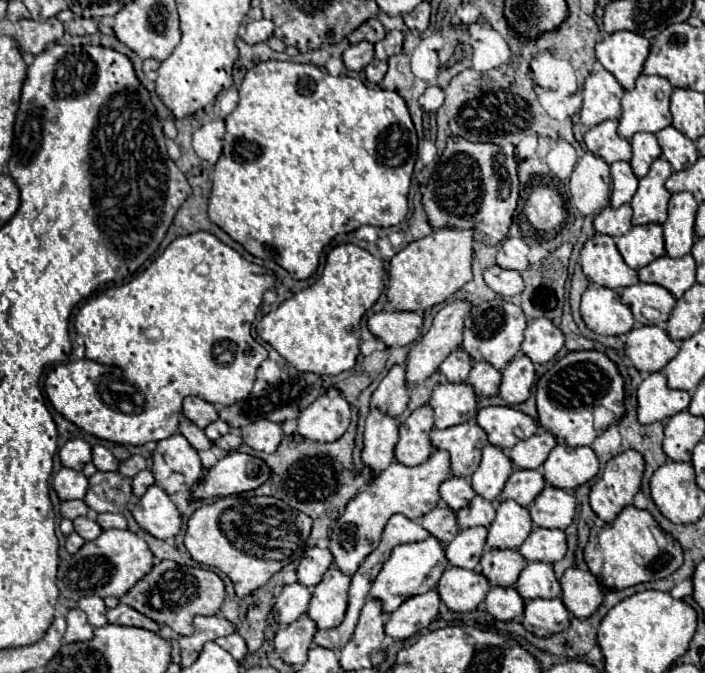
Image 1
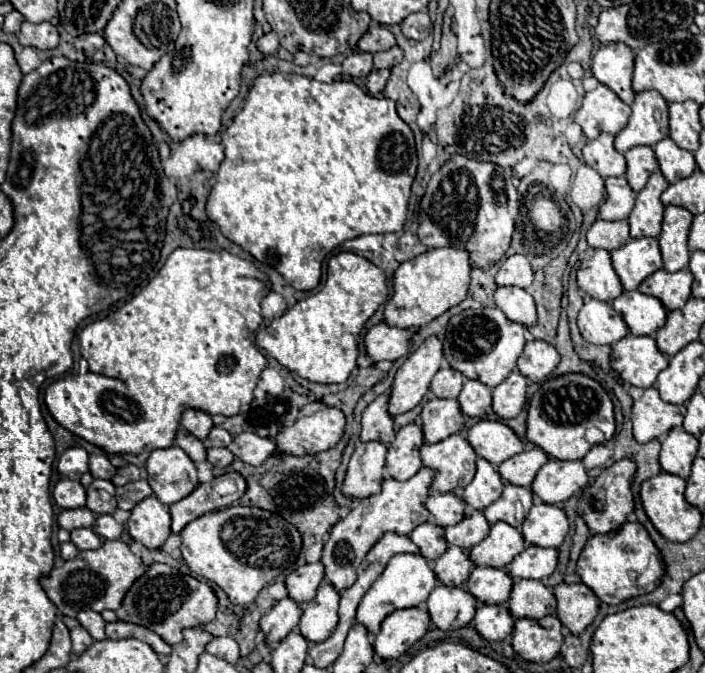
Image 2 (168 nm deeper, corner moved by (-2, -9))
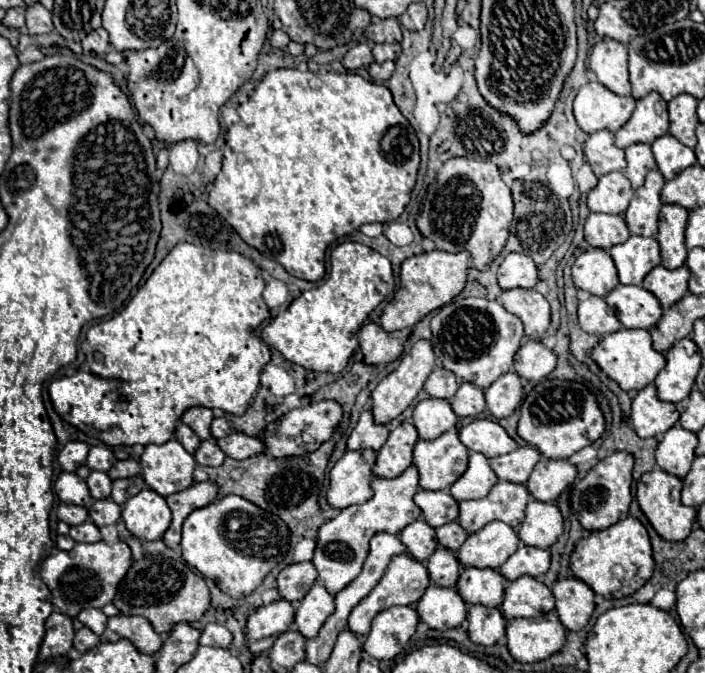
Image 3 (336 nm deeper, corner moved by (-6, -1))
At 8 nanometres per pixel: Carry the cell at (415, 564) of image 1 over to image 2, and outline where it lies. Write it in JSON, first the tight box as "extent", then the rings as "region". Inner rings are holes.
{"extent":[356,555,436,635],"region":[[[394,555],[384,573],[374,581],[374,585],[368,589],[368,593],[362,597],[358,609],[356,609],[356,623],[366,627],[370,635],[376,635],[380,629],[380,623],[386,619],[396,609],[408,609],[408,607],[418,607],[426,603],[430,591],[436,587],[436,575],[428,561],[420,555]]]}

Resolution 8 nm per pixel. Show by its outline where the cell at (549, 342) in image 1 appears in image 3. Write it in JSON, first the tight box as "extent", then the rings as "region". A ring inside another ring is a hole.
{"extent":[514,341,556,381],"region":[[[526,341],[514,357],[514,371],[528,381],[542,381],[554,371],[554,367],[556,353],[542,341]]]}

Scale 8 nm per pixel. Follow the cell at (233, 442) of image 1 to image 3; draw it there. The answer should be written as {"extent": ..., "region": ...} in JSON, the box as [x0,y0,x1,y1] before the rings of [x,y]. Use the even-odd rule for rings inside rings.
{"extent":[194,437,226,467],"region":[[[210,437],[210,439],[204,439],[204,441],[200,443],[198,451],[194,453],[194,459],[196,459],[196,463],[202,465],[202,467],[218,467],[218,465],[224,463],[226,453],[218,447],[216,439]]]}

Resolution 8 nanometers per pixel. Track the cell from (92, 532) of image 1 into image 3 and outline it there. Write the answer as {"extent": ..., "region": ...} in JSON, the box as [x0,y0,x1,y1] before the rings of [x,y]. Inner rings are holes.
{"extent":[70,519,102,543],"region":[[[90,519],[84,521],[84,523],[80,523],[80,525],[70,527],[70,537],[74,541],[78,541],[78,543],[96,543],[96,541],[102,539],[100,529]]]}

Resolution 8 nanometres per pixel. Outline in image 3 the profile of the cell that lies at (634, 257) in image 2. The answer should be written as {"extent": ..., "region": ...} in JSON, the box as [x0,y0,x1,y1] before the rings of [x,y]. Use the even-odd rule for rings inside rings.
{"extent":[610,235,660,285],"region":[[[630,235],[626,243],[610,249],[610,257],[616,263],[622,285],[642,285],[642,279],[660,265],[660,245],[656,237]]]}

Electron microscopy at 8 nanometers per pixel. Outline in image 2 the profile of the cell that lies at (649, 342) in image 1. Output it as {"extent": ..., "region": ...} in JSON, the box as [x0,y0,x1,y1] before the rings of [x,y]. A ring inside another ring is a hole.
{"extent":[610,335,668,389],"region":[[[626,335],[612,345],[610,365],[624,383],[648,389],[656,383],[658,373],[668,367],[668,359],[660,353],[652,337]]]}

